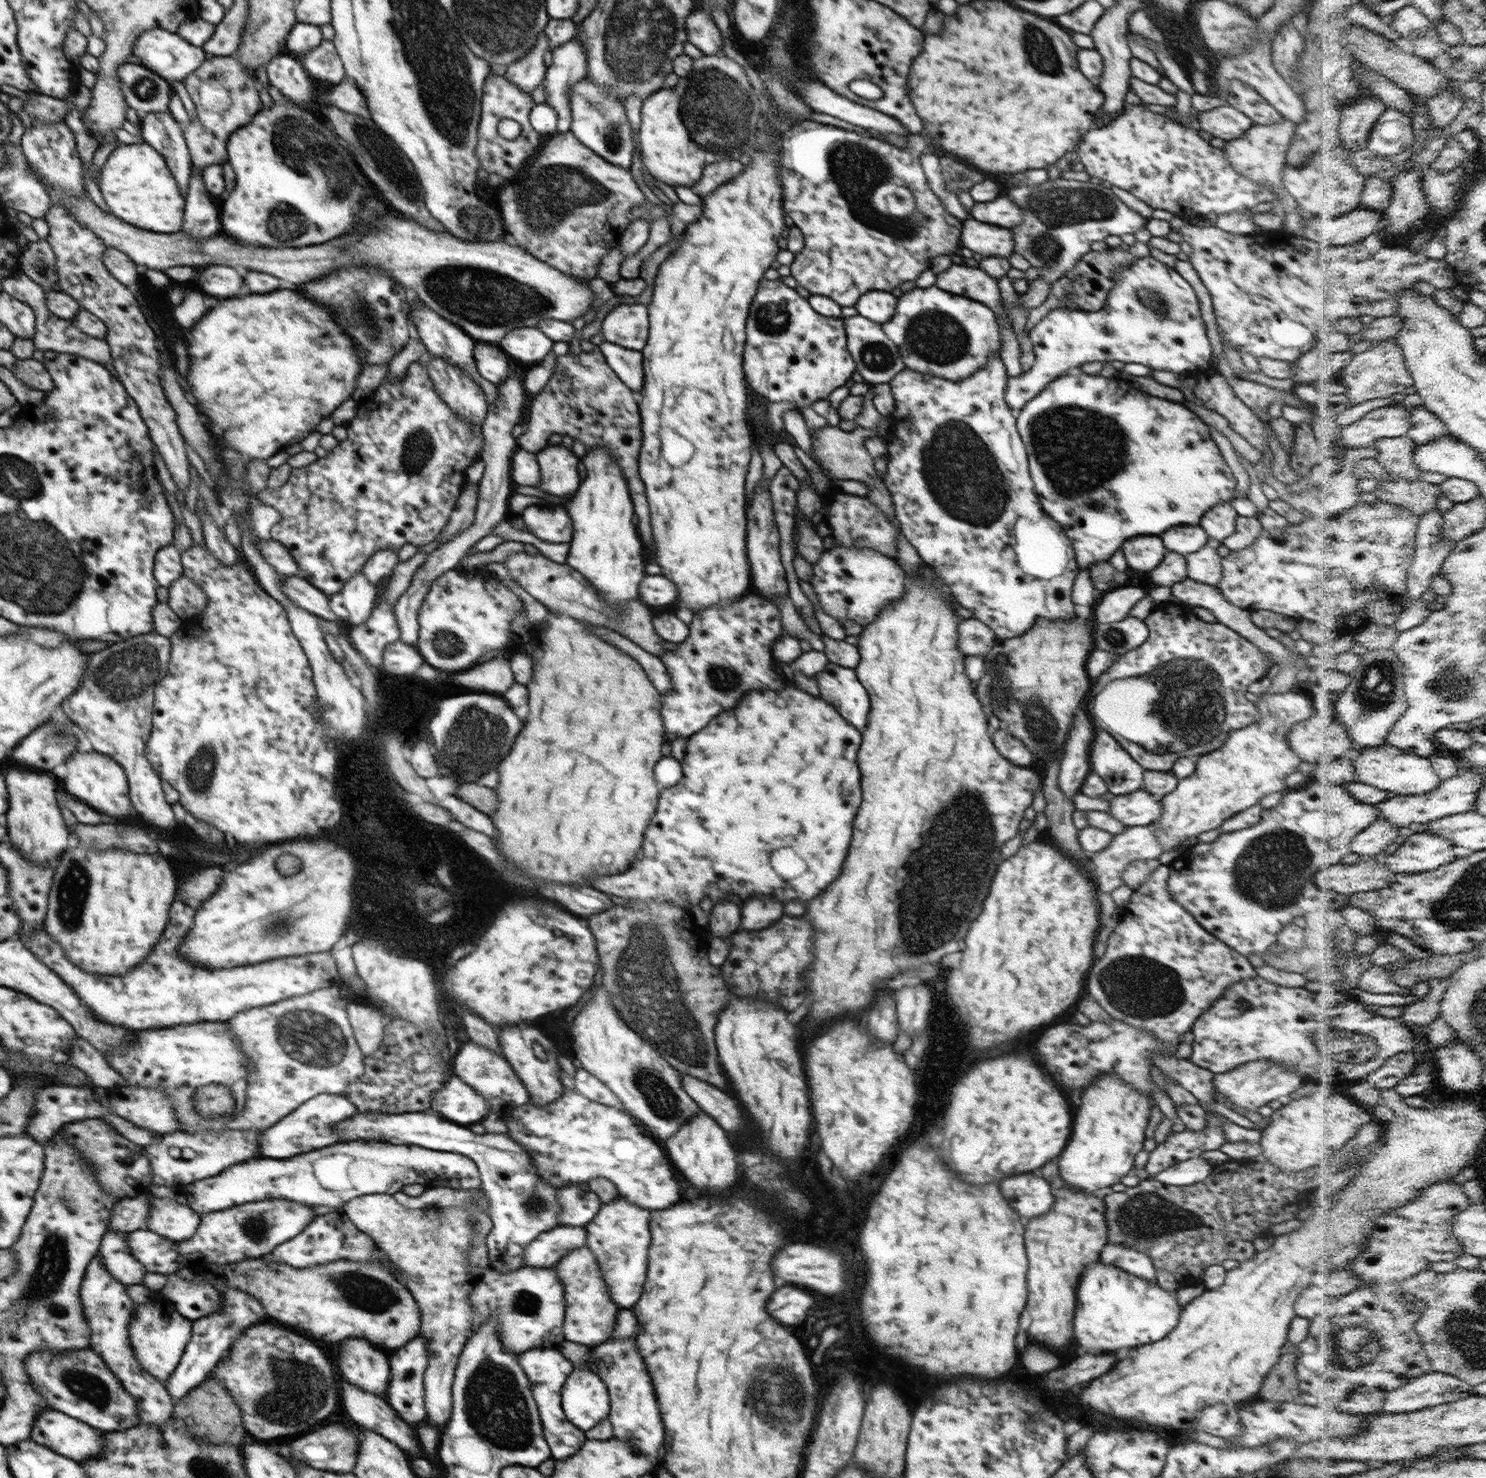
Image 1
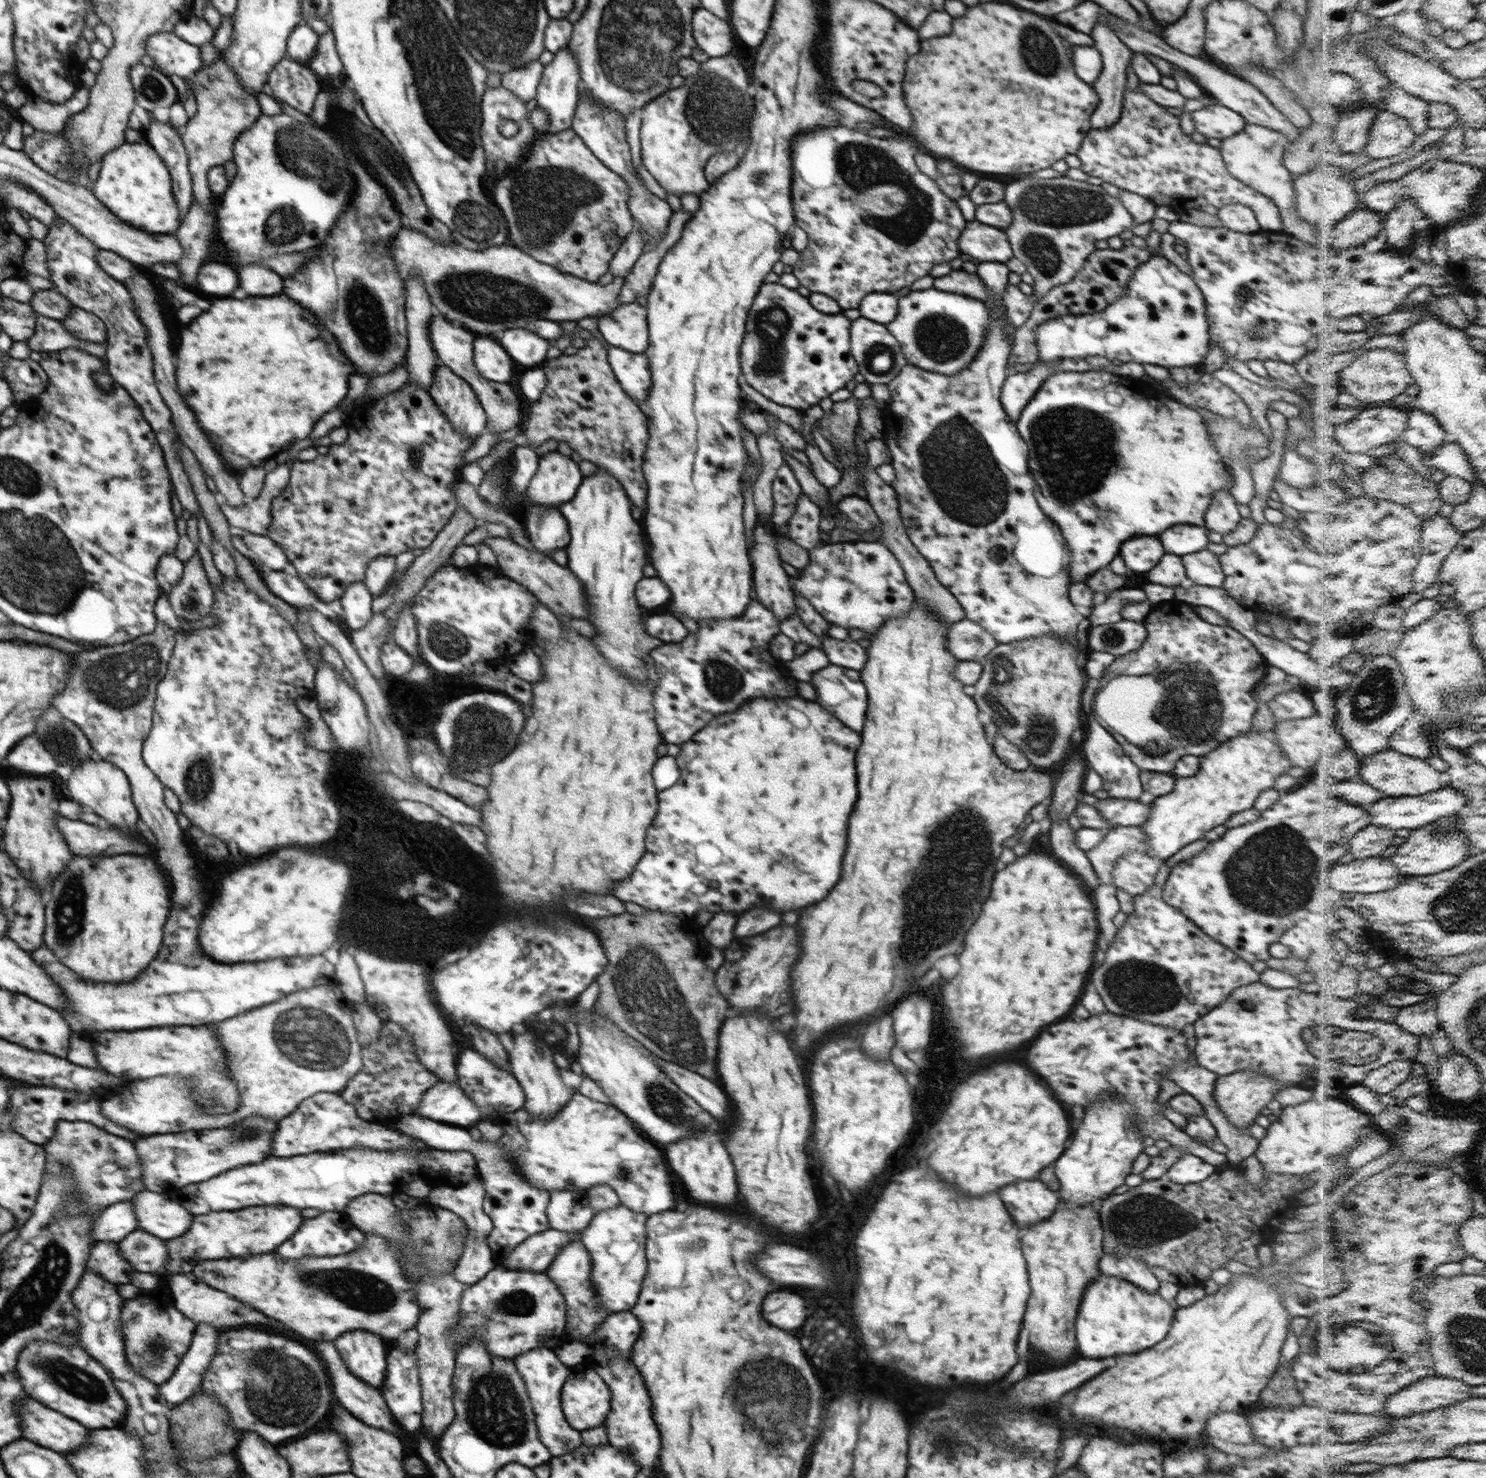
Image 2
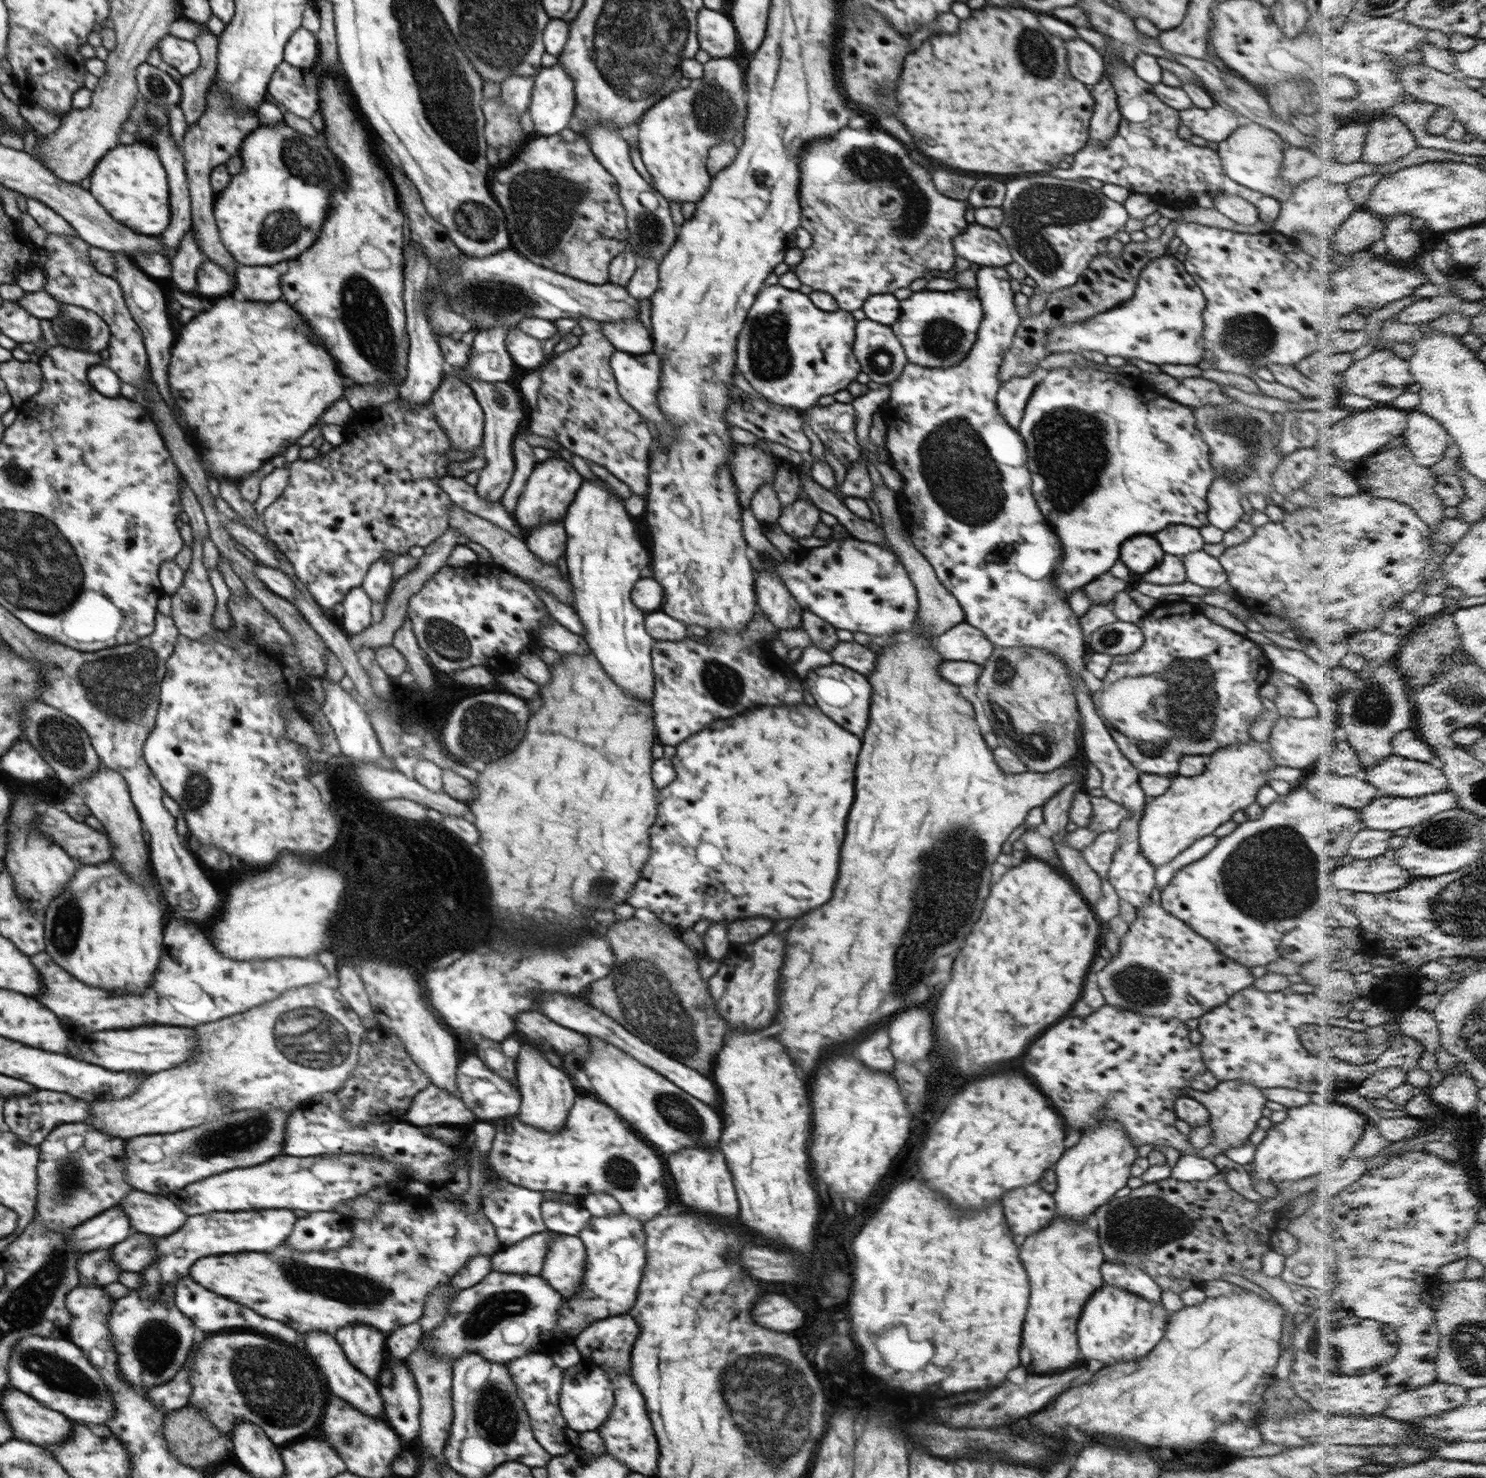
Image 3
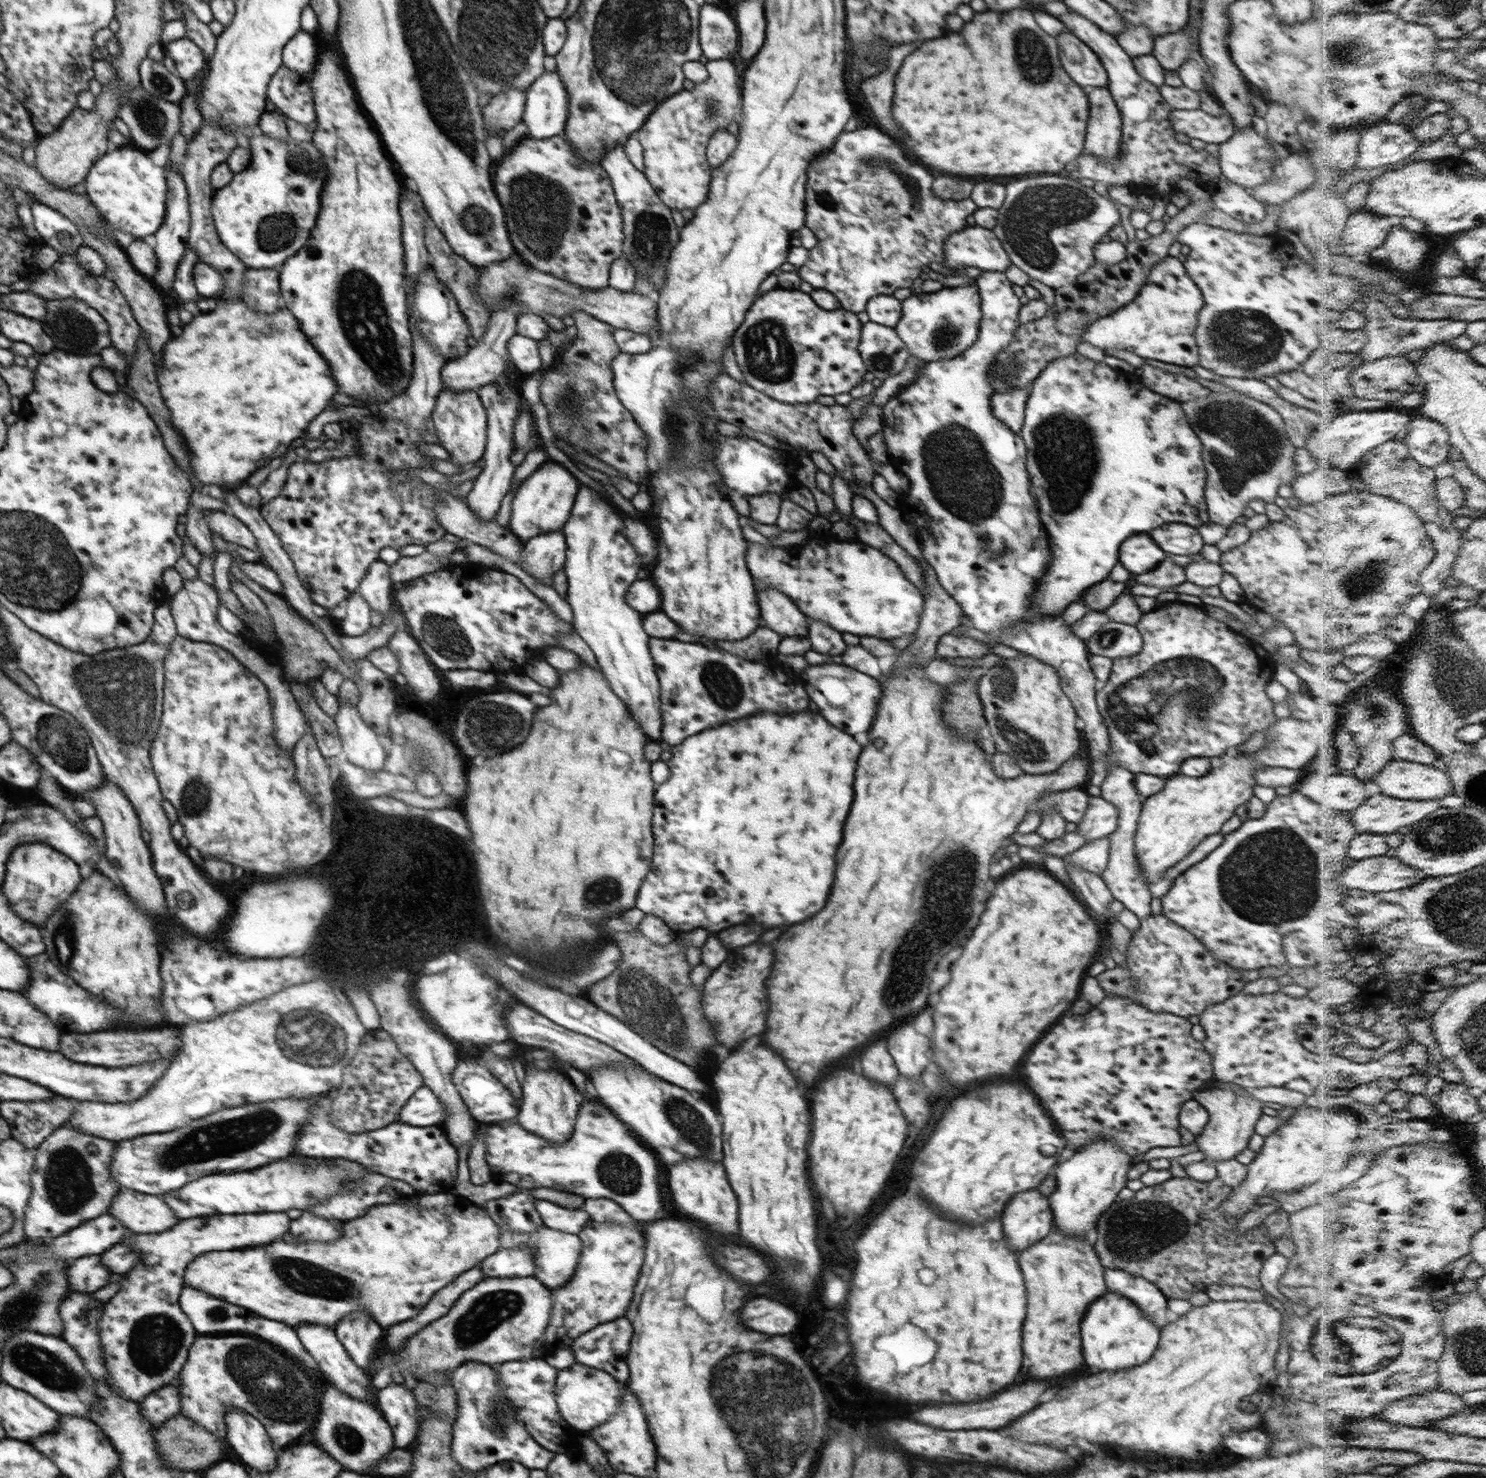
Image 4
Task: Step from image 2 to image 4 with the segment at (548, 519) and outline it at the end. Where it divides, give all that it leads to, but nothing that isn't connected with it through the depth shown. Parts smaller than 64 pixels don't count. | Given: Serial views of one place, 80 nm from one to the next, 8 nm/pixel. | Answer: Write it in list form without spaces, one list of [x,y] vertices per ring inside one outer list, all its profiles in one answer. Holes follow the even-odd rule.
[[[561,530],[539,534],[523,543],[521,568],[551,585],[552,576],[565,566],[567,544]]]

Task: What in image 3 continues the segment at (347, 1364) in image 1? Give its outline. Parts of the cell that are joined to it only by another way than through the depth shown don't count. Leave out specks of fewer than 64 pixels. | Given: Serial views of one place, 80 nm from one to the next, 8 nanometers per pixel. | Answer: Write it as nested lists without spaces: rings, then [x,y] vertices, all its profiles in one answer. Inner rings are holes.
[[[359,1322],[348,1324],[336,1332],[336,1342],[342,1346],[352,1366],[362,1370],[362,1374],[366,1374],[366,1378],[375,1383],[384,1366],[386,1338],[376,1328]]]

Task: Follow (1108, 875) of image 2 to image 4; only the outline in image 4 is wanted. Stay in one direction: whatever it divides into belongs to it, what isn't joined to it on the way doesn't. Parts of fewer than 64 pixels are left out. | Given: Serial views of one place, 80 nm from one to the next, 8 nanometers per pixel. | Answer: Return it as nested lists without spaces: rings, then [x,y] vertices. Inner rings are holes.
[[[1110,836],[1086,843],[1082,848],[1063,858],[1065,866],[1069,863],[1075,864],[1078,868],[1089,870],[1100,875],[1107,867],[1110,856]]]

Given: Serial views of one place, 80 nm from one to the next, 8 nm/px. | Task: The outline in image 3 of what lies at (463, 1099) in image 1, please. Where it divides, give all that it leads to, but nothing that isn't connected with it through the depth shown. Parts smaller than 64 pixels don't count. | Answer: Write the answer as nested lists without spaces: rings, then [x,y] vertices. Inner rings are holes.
[[[433,1083],[432,1086],[418,1091],[405,1114],[408,1122],[414,1126],[466,1124],[471,1127],[472,1122],[476,1120],[474,1113],[462,1104],[458,1096],[452,1096],[446,1090],[440,1090]]]

